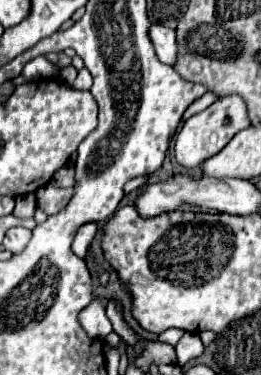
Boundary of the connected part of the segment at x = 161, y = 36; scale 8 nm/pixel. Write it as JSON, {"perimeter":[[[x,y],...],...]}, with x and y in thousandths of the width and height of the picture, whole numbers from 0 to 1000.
{"perimeter":[[[575,64],[567,91],[575,91],[575,112],[582,112],[613,165],[659,176],[674,160],[674,91],[667,91],[667,80],[644,69]]]}

